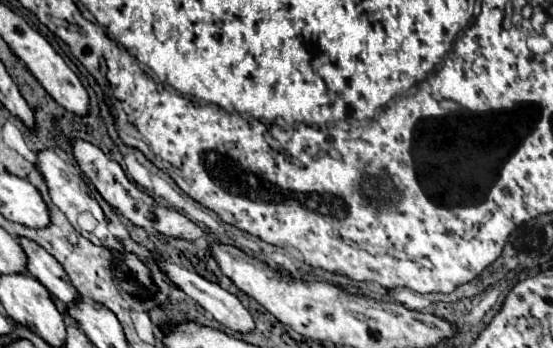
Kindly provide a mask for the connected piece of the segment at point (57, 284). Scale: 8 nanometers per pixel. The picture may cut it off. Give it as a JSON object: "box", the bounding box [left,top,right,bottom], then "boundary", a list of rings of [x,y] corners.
{"box":[17,237,79,305],"boundary":[[[17,237],[17,243],[21,245],[23,253],[25,253],[25,259],[27,259],[27,271],[41,283],[49,289],[49,293],[71,305],[73,301],[79,299],[79,293],[77,289],[71,285],[67,273],[63,271],[63,267],[59,265],[59,261],[45,253],[45,249],[41,249],[41,245],[37,245],[35,241],[29,241],[27,237]]]}

